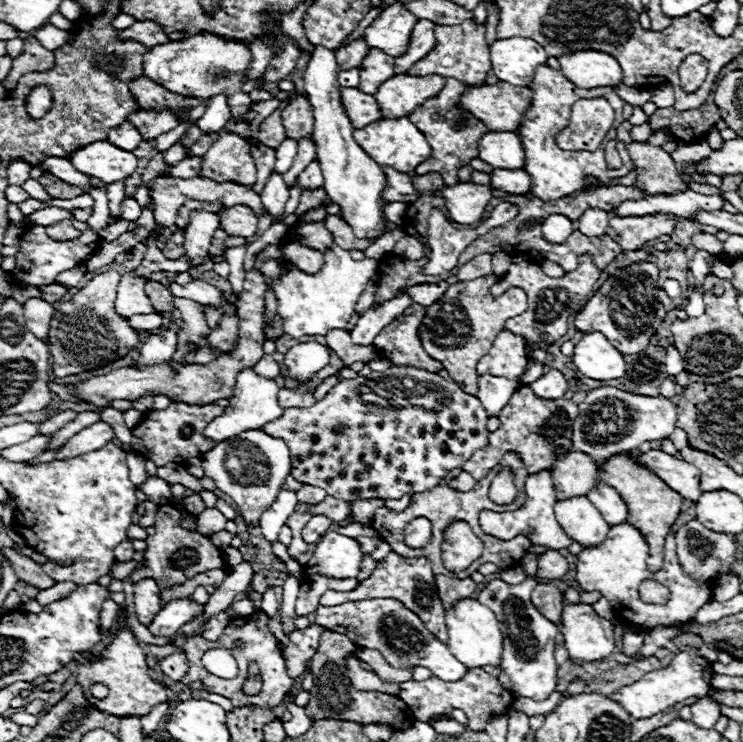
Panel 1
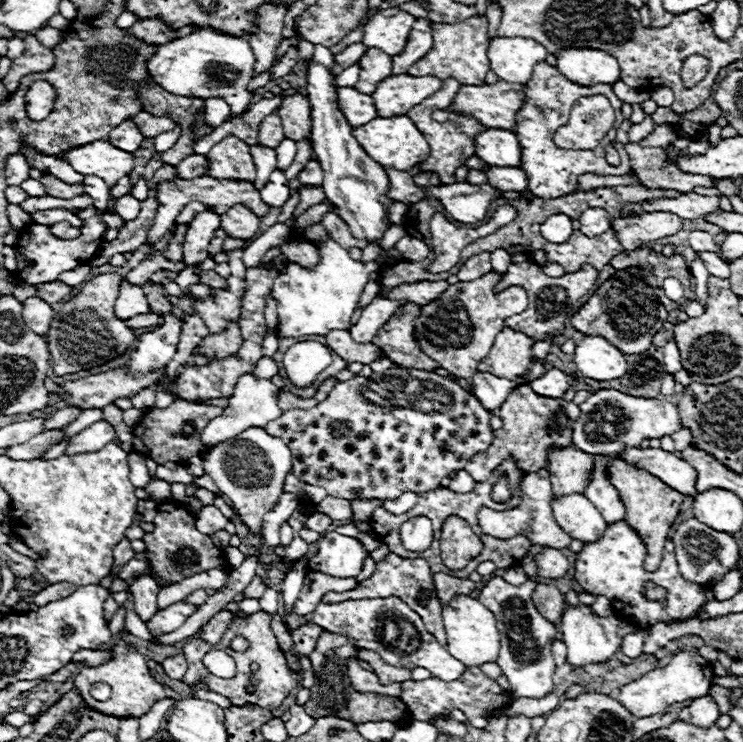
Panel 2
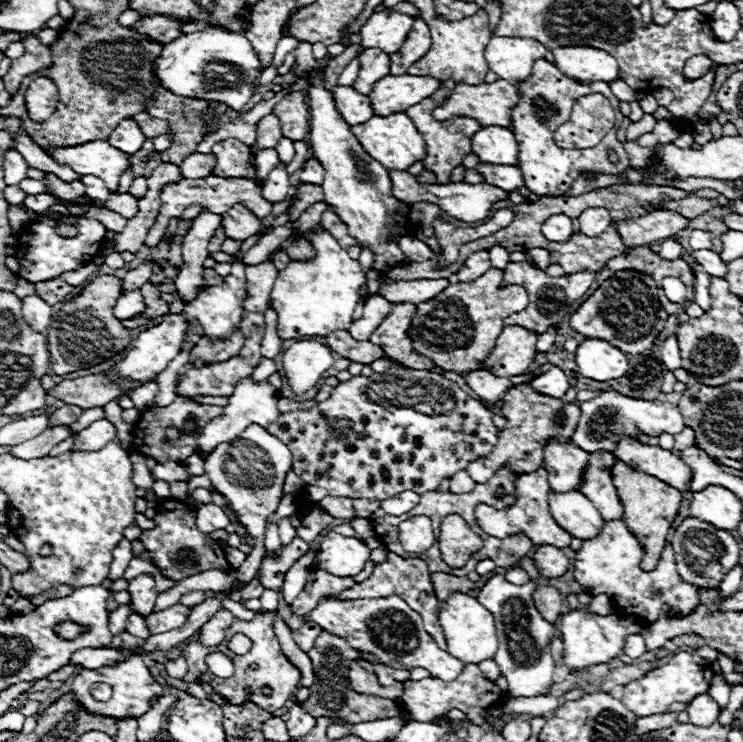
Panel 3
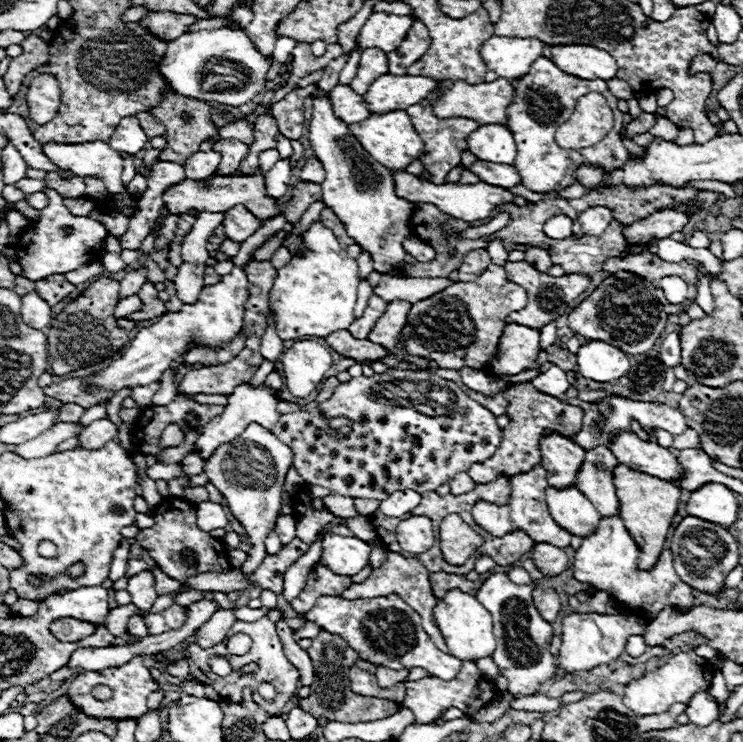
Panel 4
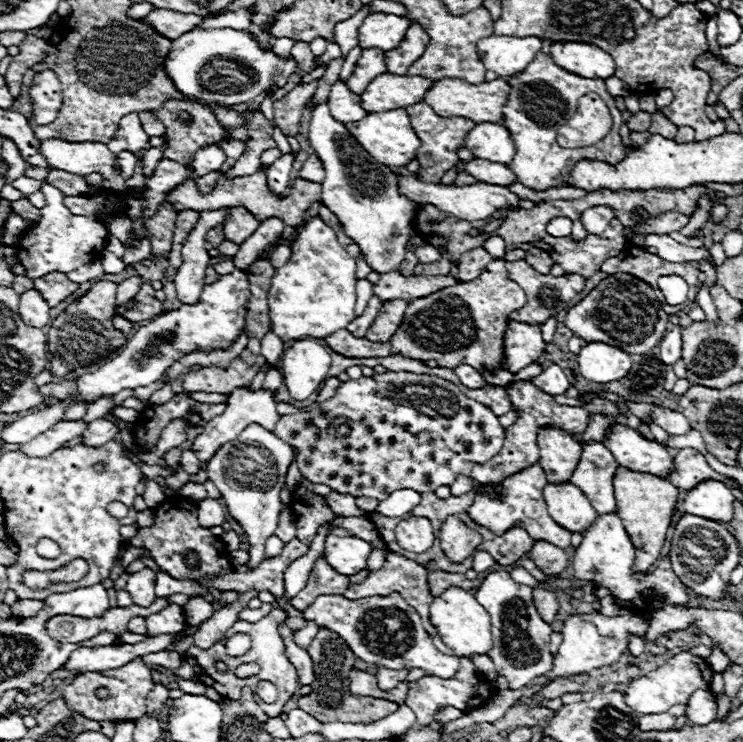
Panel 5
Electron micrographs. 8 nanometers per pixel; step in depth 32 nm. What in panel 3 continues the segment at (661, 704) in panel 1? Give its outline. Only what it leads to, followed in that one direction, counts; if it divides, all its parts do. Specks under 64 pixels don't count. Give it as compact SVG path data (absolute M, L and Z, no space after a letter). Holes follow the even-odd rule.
M678 652L666 666L662 668L656 668L652 672L648 672L646 676L626 684L622 688L622 696L620 700L636 714L636 716L650 716L650 714L662 714L668 710L670 704L674 702L684 702L688 704L696 694L704 694L708 692L710 688L710 680L714 676L714 670L712 670L712 664L704 658L700 658L698 654L692 654L692 652ZM702 664L708 664L708 680L706 680L706 674L704 674L704 666Z

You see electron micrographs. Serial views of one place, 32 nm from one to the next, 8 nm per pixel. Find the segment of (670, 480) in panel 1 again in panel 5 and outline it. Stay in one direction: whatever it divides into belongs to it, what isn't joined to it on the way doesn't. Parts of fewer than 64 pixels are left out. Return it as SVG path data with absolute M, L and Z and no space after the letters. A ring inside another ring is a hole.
M610 426L604 438L604 446L612 452L618 466L634 472L662 476L670 470L672 464L672 456L662 444L642 438L630 426Z

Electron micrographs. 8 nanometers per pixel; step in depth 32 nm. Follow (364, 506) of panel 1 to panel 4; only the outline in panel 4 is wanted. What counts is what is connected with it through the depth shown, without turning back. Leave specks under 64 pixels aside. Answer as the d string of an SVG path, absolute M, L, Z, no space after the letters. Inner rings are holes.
M356 498L354 500L354 504L356 504L356 510L362 514L362 516L370 516L376 508L378 508L378 500L368 500L368 498Z

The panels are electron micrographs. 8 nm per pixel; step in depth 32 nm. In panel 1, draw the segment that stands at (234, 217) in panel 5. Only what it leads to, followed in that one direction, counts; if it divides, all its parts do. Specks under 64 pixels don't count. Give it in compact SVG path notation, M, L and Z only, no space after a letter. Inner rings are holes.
M232 206L220 214L220 228L228 236L250 238L256 234L256 224L258 224L256 214L246 206Z

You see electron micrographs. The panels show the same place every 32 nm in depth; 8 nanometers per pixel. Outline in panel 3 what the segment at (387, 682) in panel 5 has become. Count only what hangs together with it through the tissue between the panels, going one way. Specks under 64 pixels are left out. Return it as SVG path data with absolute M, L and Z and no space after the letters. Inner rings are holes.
M364 654L362 658L368 660L368 662L372 662L372 666L374 666L374 674L378 676L378 682L380 682L382 686L392 686L392 684L396 684L396 682L406 682L408 676L410 676L410 672L408 672L406 668L396 670L396 668L384 666L384 664L372 660L372 656L368 656L368 654Z

